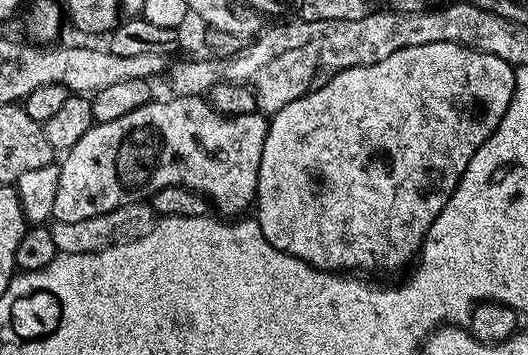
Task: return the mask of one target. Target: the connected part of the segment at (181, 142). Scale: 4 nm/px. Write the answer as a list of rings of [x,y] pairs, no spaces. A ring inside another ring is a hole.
[[[175,95],[168,96],[167,101],[158,101],[151,99],[144,107],[136,107],[136,111],[131,111],[129,115],[123,115],[121,119],[112,119],[112,123],[96,123],[88,131],[84,131],[83,137],[77,141],[76,147],[69,149],[61,158],[58,170],[60,171],[60,187],[56,187],[56,203],[52,203],[54,212],[54,221],[63,221],[64,223],[76,223],[79,219],[92,219],[92,215],[104,215],[116,211],[116,207],[131,205],[137,201],[146,201],[153,198],[160,187],[172,187],[173,185],[182,185],[185,189],[191,189],[201,193],[211,206],[219,209],[217,212],[223,218],[234,219],[246,208],[255,204],[258,196],[258,172],[260,171],[260,155],[264,155],[264,139],[266,138],[267,118],[261,112],[245,113],[235,117],[225,117],[223,113],[218,113],[210,106],[209,100],[205,96],[179,97]]]

